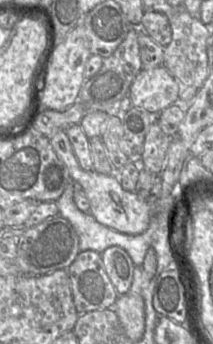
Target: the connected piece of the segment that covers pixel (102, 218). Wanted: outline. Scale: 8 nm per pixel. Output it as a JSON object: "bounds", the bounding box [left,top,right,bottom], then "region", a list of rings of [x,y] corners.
{"bounds":[49,130,150,235],"region":[[[65,130],[57,131],[49,140],[56,155],[67,167],[72,181],[82,188],[85,196],[89,200],[89,213],[100,224],[127,235],[142,234],[148,229],[150,223],[150,207],[145,199],[140,198],[135,192],[129,192],[123,189],[117,174],[107,175],[94,170],[83,170],[73,152]]]}

